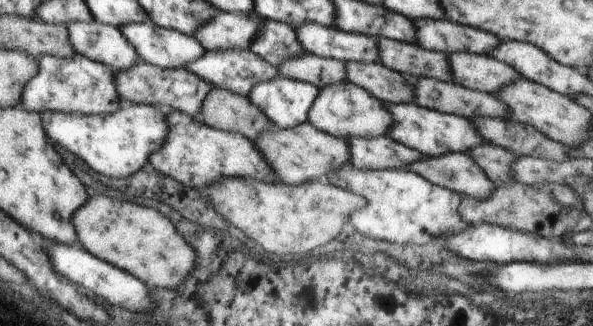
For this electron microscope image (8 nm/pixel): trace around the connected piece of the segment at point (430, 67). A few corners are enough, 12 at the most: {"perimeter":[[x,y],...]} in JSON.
{"perimeter":[[379,38],[381,64],[454,82],[448,53]]}

